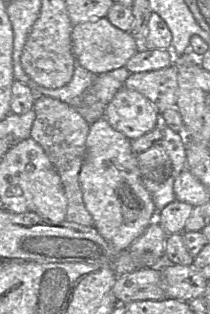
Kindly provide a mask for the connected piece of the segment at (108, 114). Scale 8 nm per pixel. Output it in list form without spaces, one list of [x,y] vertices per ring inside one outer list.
[[[122,87],[108,103],[104,118],[129,140],[137,139],[160,125],[154,104],[137,91]]]

